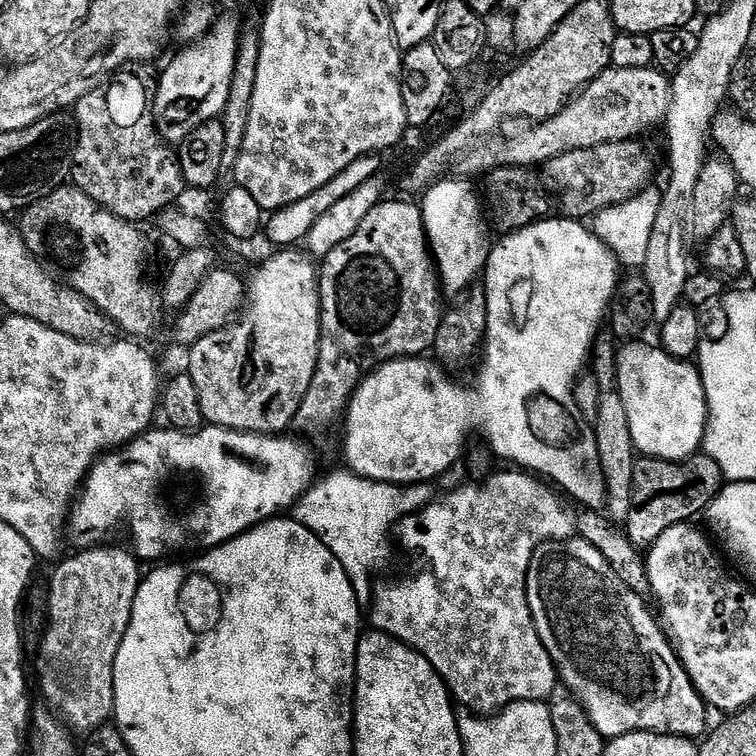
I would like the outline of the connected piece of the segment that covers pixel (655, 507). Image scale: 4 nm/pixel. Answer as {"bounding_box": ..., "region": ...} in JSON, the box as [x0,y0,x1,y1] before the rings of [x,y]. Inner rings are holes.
{"bounding_box":[626,454,725,546],"region":[[[706,454],[690,456],[686,460],[637,459],[630,514],[626,521],[628,539],[637,546],[655,544],[656,537],[661,536],[667,528],[691,521],[691,516],[696,516],[699,512],[701,515],[719,496],[725,484],[718,462],[714,462],[714,458]]]}

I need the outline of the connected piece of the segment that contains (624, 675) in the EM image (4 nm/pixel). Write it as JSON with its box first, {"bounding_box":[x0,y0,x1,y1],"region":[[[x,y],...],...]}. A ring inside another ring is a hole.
{"bounding_box":[528,540,710,738],"region":[[[548,540],[534,550],[528,567],[528,605],[538,638],[542,638],[563,687],[584,705],[600,735],[611,738],[631,732],[666,732],[670,736],[703,737],[710,728],[706,701],[688,677],[665,629],[648,613],[644,599],[626,587],[610,562],[585,540]]]}

